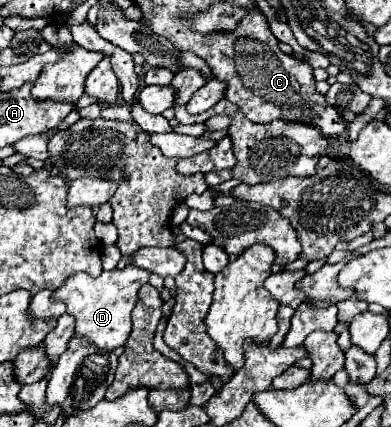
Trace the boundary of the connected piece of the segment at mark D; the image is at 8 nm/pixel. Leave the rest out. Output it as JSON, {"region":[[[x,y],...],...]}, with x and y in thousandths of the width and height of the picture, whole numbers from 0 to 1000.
{"region":[[[322,623],[317,632],[281,632],[281,637],[261,637],[261,646],[230,646],[230,642],[194,642],[179,646],[159,674],[148,674],[133,698],[143,707],[164,707],[169,712],[169,731],[179,740],[189,740],[194,749],[194,768],[189,768],[189,792],[230,792],[235,806],[246,806],[246,815],[286,824],[302,810],[317,810],[332,773],[338,773],[338,754],[332,754],[332,735],[343,726],[348,712],[348,689],[358,679],[363,665],[379,660],[379,637],[353,628],[353,623]]]}

